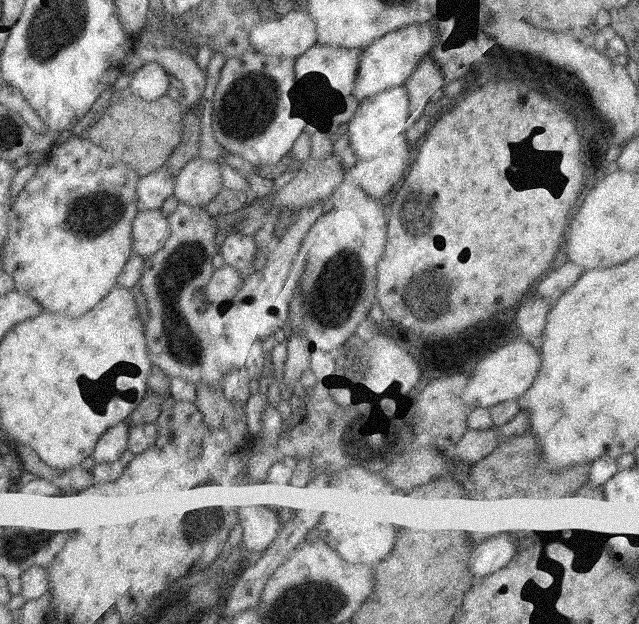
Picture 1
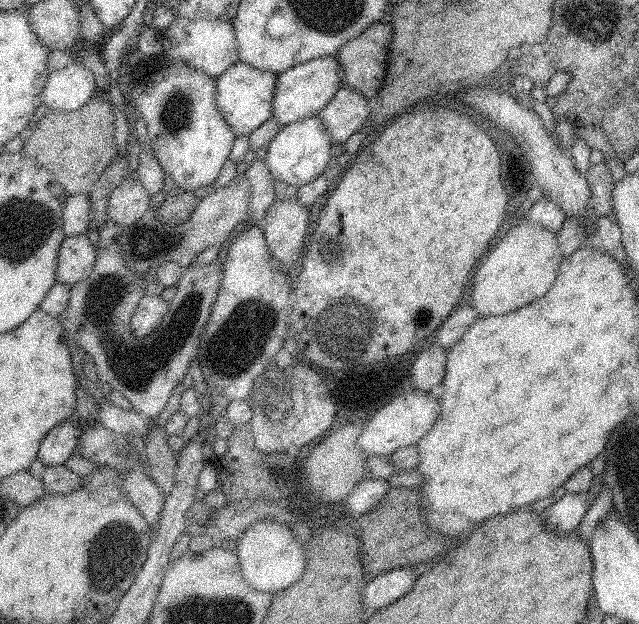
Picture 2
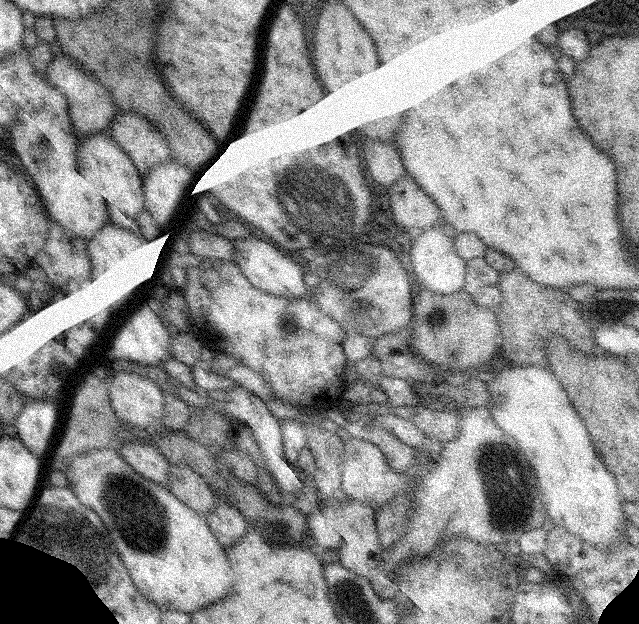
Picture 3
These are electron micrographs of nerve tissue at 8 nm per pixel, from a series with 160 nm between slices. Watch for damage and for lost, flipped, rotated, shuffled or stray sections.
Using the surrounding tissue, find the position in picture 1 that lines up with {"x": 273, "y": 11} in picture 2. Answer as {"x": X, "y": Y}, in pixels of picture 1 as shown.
{"x": 337, "y": 1}

